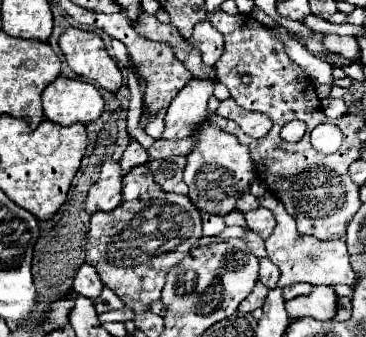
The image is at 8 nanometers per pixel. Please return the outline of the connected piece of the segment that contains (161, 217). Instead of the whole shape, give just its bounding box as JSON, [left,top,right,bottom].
[86,165,202,315]

